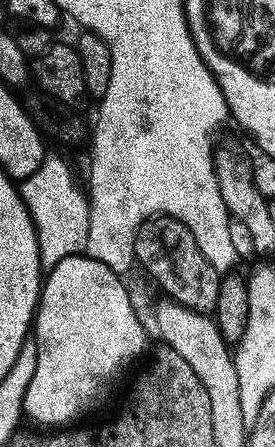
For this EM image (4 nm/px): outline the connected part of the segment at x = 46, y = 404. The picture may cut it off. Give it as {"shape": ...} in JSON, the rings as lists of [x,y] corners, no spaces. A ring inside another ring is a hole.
{"shape":[[[88,256],[64,260],[45,275],[42,300],[38,303],[36,315],[38,363],[34,373],[35,382],[28,384],[24,407],[25,417],[31,418],[36,425],[54,426],[50,428],[73,427],[73,422],[81,416],[89,402],[96,401],[101,396],[102,389],[113,378],[120,377],[145,352],[146,330],[142,327],[138,310],[122,282],[125,281],[119,275]],[[61,374],[66,374],[66,387],[63,390],[62,382],[58,379]]]}

